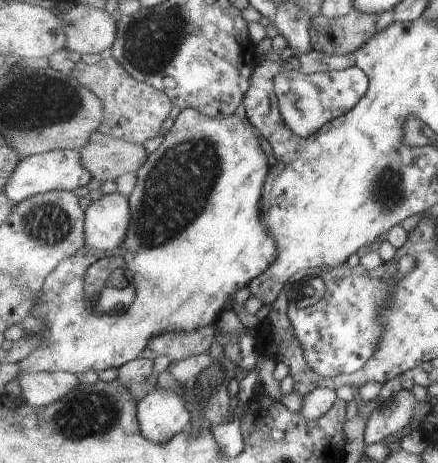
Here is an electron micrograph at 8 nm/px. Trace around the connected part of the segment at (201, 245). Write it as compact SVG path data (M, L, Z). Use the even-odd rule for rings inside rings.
M194 108L183 109L177 115L169 132L163 137L162 143L148 157L148 161L140 167L137 174L136 187L132 191L129 200L132 206L132 221L130 221L130 229L126 235L126 241L114 249L114 251L96 251L94 247L82 247L81 251L76 255L62 261L60 265L46 278L42 287L42 295L40 295L40 303L34 305L32 309L32 317L44 321L44 331L37 333L38 337L43 337L42 343L38 349L34 349L26 358L17 361L18 373L17 377L24 373L54 373L54 372L70 372L78 374L93 370L96 373L104 371L108 368L119 368L129 361L138 359L140 353L144 349L149 348L150 341L160 335L160 333L178 333L178 331L196 331L200 327L206 327L210 323L216 322L218 315L226 309L226 303L230 301L230 297L236 293L241 287L247 287L250 281L256 279L258 275L262 275L268 267L272 267L278 259L278 243L276 239L270 235L270 231L266 231L266 225L262 223L262 191L266 183L266 177L270 173L271 166L268 165L268 157L262 149L262 137L260 131L252 129L254 126L248 118L240 119L238 115L220 114L218 117L208 117L201 111ZM124 267L130 269L133 277L134 289L136 289L136 299L129 309L124 313L112 315L102 312L98 307L98 300L103 293L112 288L124 287L124 275L122 269Z

